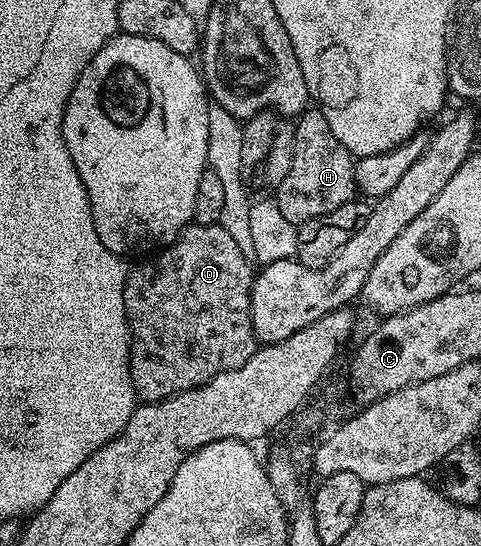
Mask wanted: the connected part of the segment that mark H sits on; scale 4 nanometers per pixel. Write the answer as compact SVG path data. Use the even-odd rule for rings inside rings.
M308 108L294 119L295 147L293 148L293 168L289 168L289 176L281 180L281 184L274 191L273 199L280 206L280 213L285 220L294 224L302 224L313 220L317 216L325 216L325 212L333 212L333 208L341 208L341 204L352 201L356 197L355 188L355 158L333 136L333 128L329 128L329 120L325 120L322 110Z

